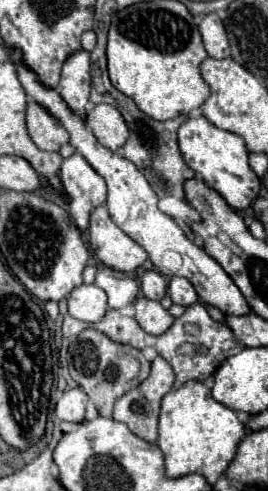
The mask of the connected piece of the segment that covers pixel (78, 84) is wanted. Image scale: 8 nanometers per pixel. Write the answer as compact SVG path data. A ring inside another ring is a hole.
M79 50L67 58L61 72L61 82L57 86L57 92L69 106L69 110L85 120L87 116L87 102L89 102L89 90L91 90L91 76L89 76L89 52Z

